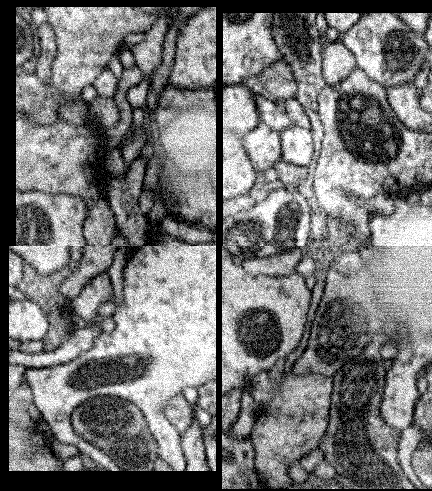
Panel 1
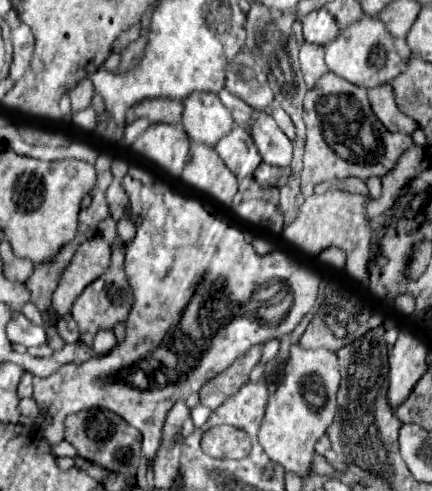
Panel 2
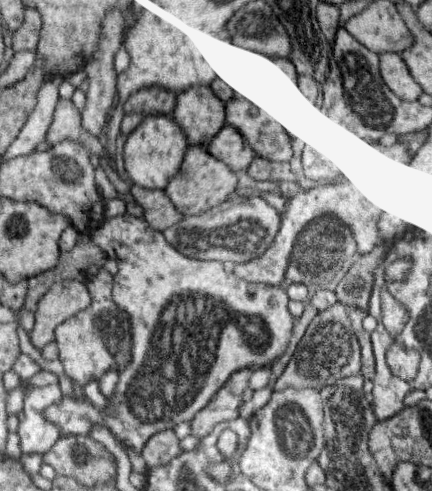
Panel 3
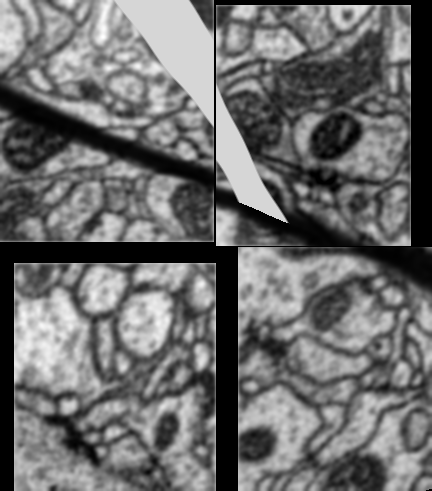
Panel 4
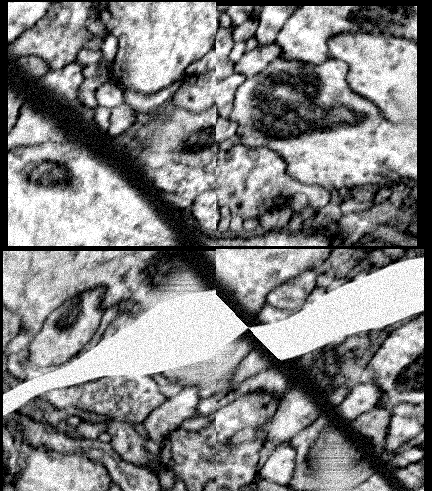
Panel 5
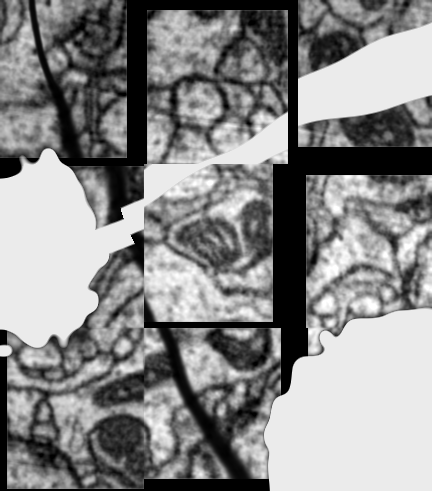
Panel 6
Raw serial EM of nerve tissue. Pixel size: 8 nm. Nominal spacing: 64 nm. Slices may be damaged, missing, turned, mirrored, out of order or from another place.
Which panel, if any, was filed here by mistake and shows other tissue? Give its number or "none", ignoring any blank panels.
5

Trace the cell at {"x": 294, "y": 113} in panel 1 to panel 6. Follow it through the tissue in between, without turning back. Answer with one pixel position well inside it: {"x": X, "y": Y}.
{"x": 269, "y": 95}

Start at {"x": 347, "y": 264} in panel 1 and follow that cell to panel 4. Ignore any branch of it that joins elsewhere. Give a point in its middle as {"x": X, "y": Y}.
{"x": 189, "y": 152}

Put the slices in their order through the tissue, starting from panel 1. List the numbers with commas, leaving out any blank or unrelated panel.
1, 6, 2, 4, 3

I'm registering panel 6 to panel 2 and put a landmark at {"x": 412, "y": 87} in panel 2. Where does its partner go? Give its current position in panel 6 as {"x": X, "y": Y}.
{"x": 404, "y": 21}

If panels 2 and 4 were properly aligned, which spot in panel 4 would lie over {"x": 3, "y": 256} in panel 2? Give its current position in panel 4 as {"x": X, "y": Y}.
{"x": 327, "y": 441}

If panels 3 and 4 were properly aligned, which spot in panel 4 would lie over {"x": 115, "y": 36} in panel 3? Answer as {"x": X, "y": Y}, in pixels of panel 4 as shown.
{"x": 49, "y": 416}

